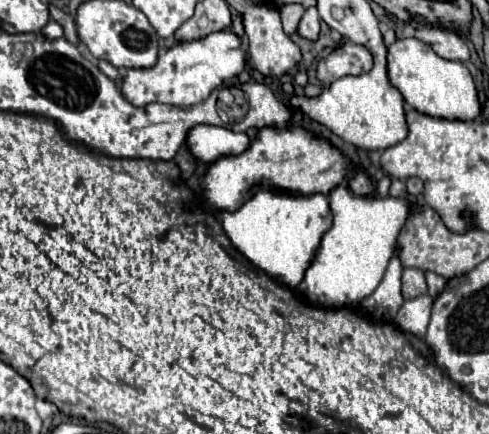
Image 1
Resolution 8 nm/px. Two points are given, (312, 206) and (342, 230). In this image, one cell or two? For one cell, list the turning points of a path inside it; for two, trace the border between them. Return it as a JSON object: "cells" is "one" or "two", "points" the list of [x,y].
{"cells":"two","points":[[296,290],[304,279],[306,270],[314,261],[324,234],[333,226],[333,214],[330,210],[327,195]]}

